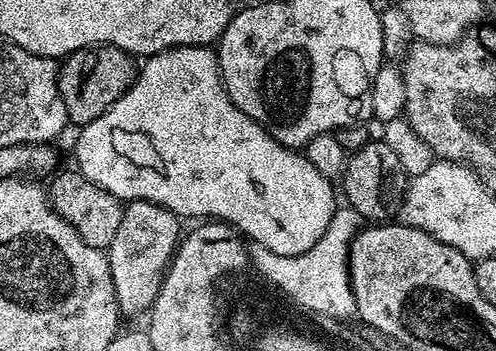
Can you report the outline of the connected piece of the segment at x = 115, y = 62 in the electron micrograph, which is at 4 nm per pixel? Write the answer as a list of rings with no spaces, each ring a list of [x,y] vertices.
[[[106,43],[84,47],[64,56],[57,73],[57,88],[63,97],[69,123],[77,123],[78,128],[86,127],[91,121],[95,121],[95,117],[107,113],[107,109],[115,105],[115,101],[119,101],[123,93],[129,91],[130,85],[137,78],[138,70],[134,56]]]

